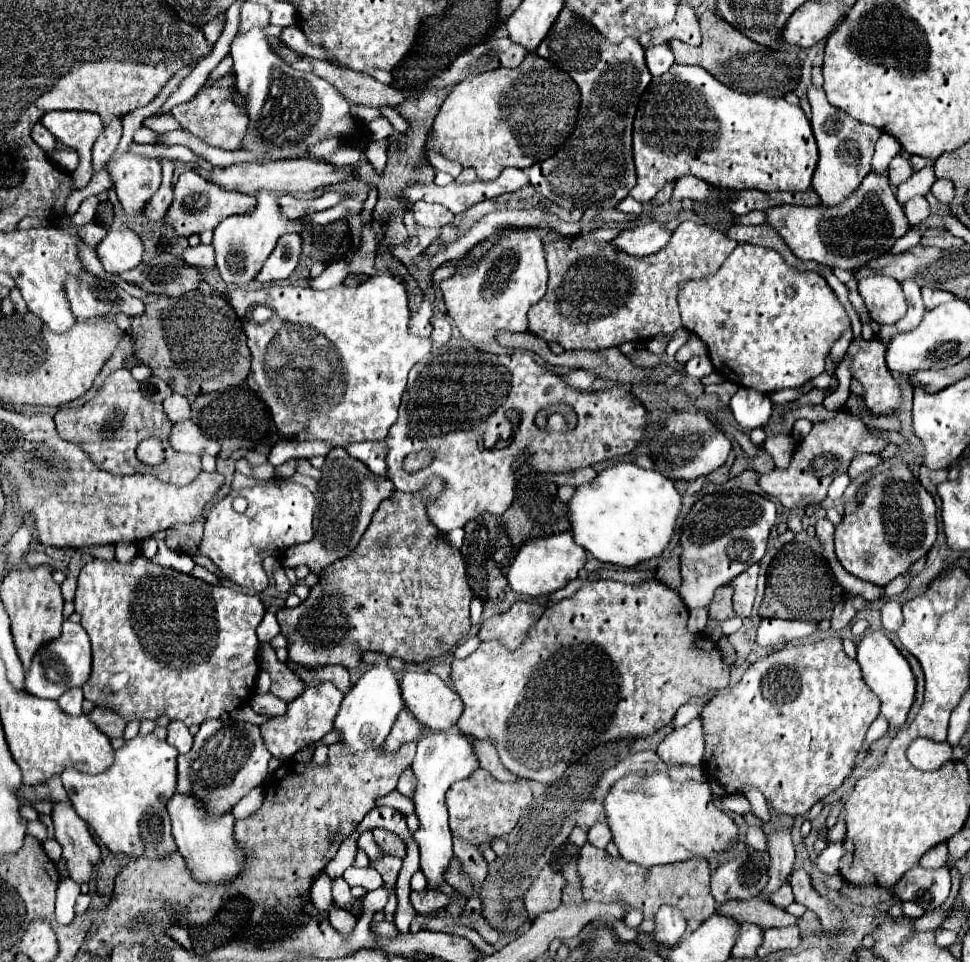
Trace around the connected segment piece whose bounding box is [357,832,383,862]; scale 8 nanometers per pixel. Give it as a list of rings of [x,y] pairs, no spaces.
[[[363,832],[363,834],[359,836],[357,846],[359,846],[359,850],[363,850],[363,852],[369,856],[371,862],[375,862],[375,860],[379,860],[379,858],[383,856],[383,852],[381,852],[381,848],[375,844],[371,832]]]

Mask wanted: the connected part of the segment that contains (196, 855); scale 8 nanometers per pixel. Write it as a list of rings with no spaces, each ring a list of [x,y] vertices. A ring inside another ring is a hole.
[[[175,794],[167,802],[167,812],[171,816],[173,838],[179,848],[179,854],[187,860],[187,866],[193,872],[193,876],[199,882],[209,884],[233,880],[235,874],[241,870],[245,856],[233,842],[233,814],[229,812],[225,818],[217,818],[217,822],[205,822],[205,818],[201,818],[201,806],[197,806],[193,798],[183,794]]]

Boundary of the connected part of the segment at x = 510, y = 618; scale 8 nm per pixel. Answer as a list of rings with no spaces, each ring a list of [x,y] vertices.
[[[517,600],[507,612],[487,618],[481,624],[479,638],[481,640],[499,638],[501,642],[509,644],[509,650],[517,648],[527,638],[529,628],[541,618],[543,610],[545,610],[545,606],[539,604],[539,602]]]

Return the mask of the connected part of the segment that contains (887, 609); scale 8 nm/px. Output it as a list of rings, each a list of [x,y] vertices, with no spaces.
[[[889,598],[885,602],[885,606],[881,608],[881,622],[883,622],[883,628],[889,632],[895,632],[897,628],[901,628],[903,612],[901,612],[901,602],[897,598]]]

